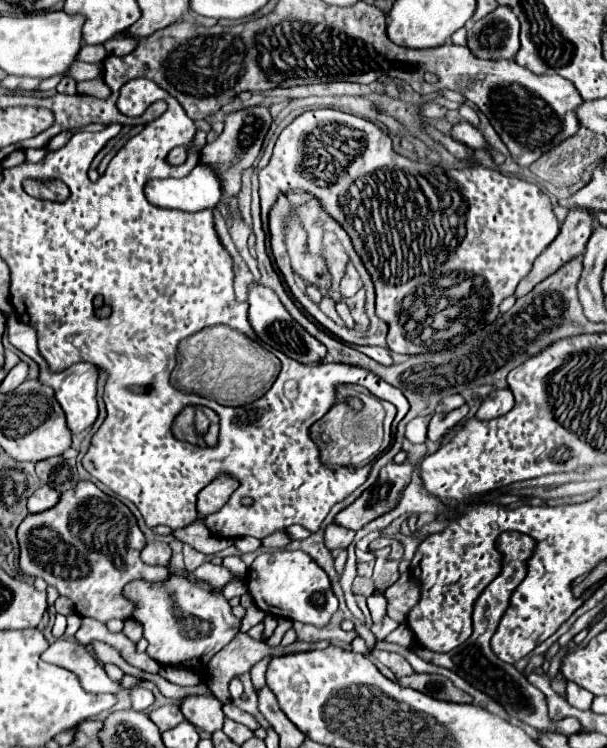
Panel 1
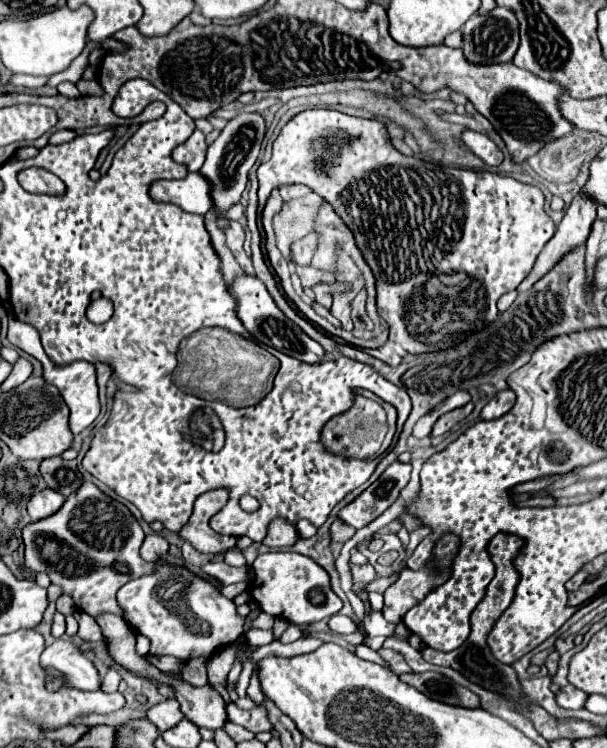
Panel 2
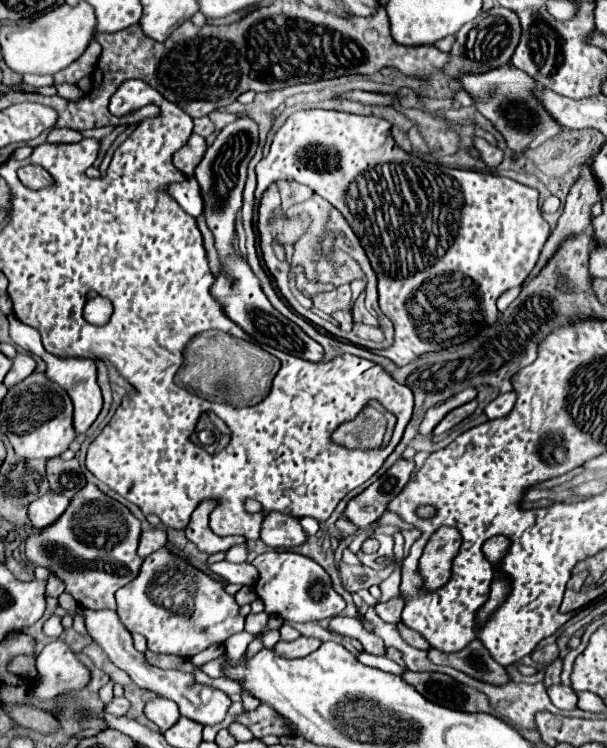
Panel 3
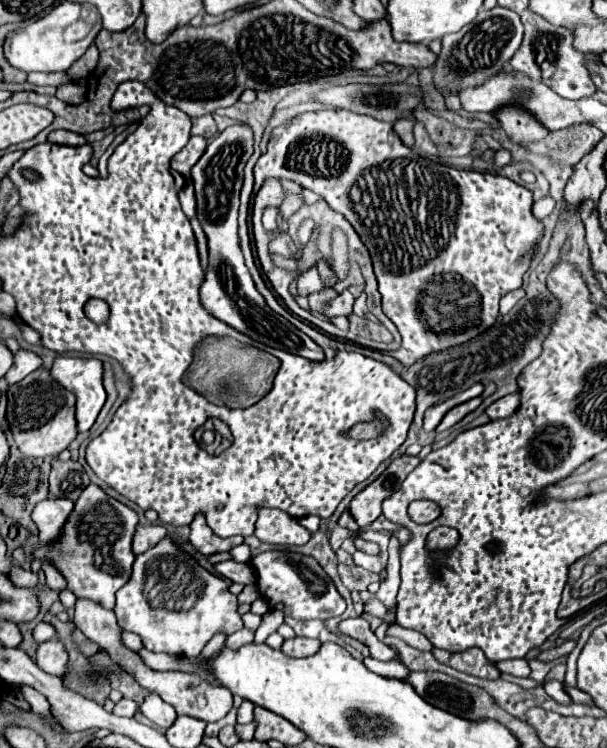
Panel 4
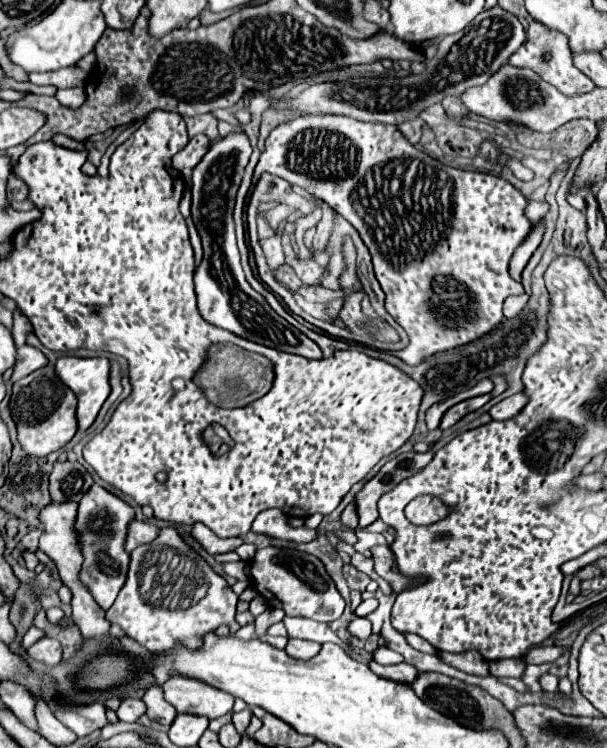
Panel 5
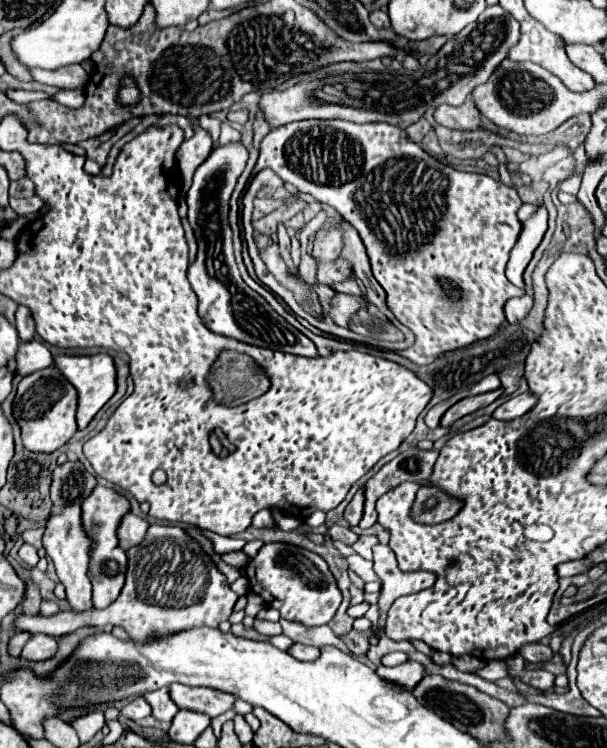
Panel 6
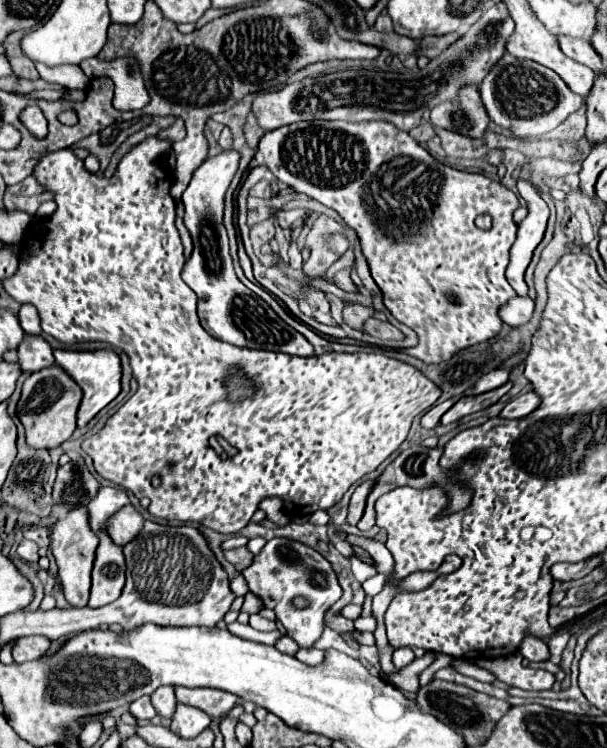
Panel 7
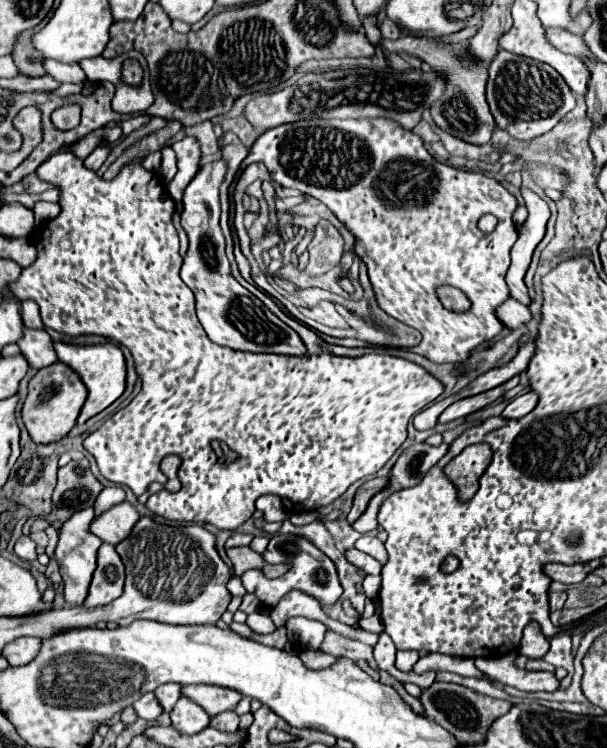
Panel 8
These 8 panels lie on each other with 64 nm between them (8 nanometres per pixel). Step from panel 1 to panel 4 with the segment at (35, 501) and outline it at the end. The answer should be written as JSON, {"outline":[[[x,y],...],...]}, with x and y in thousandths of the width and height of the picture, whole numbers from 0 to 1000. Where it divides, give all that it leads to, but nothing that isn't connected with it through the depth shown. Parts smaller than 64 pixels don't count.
{"outline":[[[86,663],[79,668],[69,668],[66,674],[59,674],[59,679],[53,682],[53,695],[63,703],[69,727],[89,725],[99,717],[99,709],[109,698],[112,687],[119,684],[119,676],[122,676],[119,668],[86,666]]]}

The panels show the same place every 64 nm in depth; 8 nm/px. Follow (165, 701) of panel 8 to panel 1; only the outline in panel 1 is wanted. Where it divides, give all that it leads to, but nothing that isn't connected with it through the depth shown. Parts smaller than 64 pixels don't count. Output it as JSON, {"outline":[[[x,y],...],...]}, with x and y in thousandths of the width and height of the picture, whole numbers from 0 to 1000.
{"outline":[[[267,944],[267,947],[247,952],[247,963],[264,973],[264,979],[273,979],[273,976],[293,971],[297,965],[303,965],[306,960],[293,944]]]}

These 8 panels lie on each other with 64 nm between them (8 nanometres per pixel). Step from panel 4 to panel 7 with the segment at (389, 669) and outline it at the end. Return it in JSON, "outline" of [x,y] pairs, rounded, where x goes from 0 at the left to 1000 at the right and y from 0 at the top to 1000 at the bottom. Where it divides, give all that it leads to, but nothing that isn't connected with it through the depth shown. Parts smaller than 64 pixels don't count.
{"outline":[[[712,872],[708,874],[699,874],[695,880],[679,882],[672,890],[666,890],[666,893],[659,893],[652,898],[643,898],[643,901],[639,898],[629,898],[629,906],[639,909],[639,912],[646,912],[649,917],[669,922],[669,925],[685,925],[689,917],[692,917],[689,914],[689,906],[712,888],[712,882],[715,882],[715,874]]]}

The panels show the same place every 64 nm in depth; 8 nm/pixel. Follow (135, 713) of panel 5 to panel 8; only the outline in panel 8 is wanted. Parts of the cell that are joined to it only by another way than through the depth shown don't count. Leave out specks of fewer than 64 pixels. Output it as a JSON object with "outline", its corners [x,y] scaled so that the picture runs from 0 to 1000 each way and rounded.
{"outline":[[[244,925],[231,936],[224,936],[224,941],[217,941],[217,947],[237,963],[257,963],[267,955],[267,947],[264,947],[264,941],[250,925]]]}

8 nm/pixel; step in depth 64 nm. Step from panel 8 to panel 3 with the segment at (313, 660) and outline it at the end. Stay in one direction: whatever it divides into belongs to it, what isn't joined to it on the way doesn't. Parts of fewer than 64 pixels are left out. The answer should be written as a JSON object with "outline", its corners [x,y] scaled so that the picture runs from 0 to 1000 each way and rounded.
{"outline":[[[494,850],[491,856],[481,856],[481,858],[458,858],[448,869],[458,874],[458,877],[468,877],[468,880],[498,880],[498,877],[507,877],[514,874],[517,869],[524,869],[530,858],[524,853],[501,853]]]}

